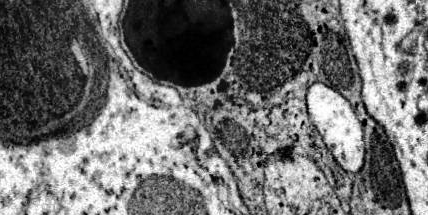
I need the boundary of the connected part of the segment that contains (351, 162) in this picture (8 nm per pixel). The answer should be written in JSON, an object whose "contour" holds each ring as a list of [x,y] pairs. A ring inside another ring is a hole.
{"contour":[[[315,82],[307,90],[307,110],[309,110],[311,124],[321,134],[323,142],[327,144],[329,152],[339,162],[339,166],[349,174],[357,174],[361,170],[363,158],[365,158],[363,126],[361,126],[357,114],[353,112],[349,100],[345,96],[341,96],[335,88],[331,88],[331,86],[323,84],[323,82]]]}

